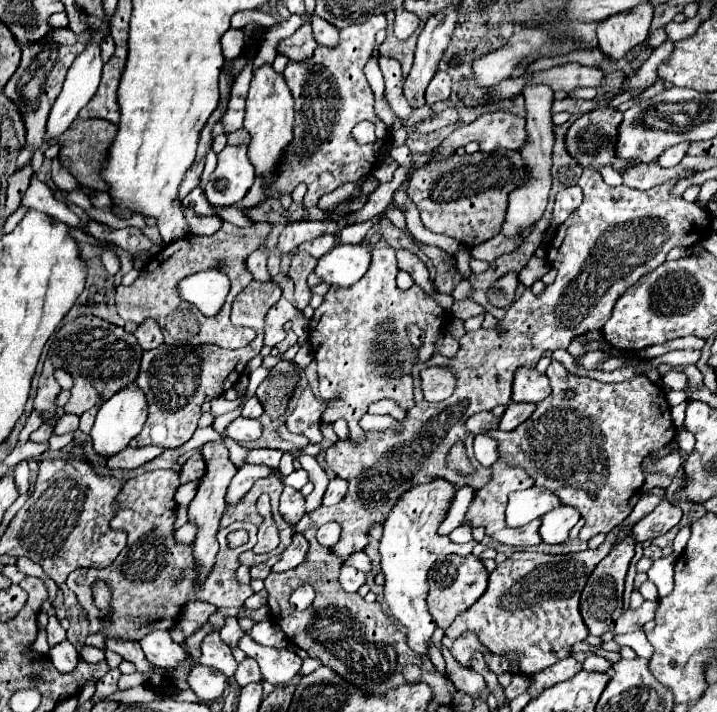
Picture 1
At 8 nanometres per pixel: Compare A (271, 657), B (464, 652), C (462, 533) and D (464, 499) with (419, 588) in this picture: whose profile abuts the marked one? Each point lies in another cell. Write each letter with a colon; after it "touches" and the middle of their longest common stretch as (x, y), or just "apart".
A: apart
B: apart
C: touches (458, 542)
D: touches (446, 516)

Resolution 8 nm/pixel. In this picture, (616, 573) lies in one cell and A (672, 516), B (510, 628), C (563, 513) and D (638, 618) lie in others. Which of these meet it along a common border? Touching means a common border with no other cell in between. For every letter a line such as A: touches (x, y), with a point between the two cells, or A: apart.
A: touches (633, 535)
B: touches (585, 585)
C: apart
D: touches (616, 620)

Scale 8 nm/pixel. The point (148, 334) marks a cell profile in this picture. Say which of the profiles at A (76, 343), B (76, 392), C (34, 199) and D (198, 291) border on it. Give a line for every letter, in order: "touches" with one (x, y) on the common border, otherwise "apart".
A: touches (138, 342)
B: apart
C: apart
D: apart

